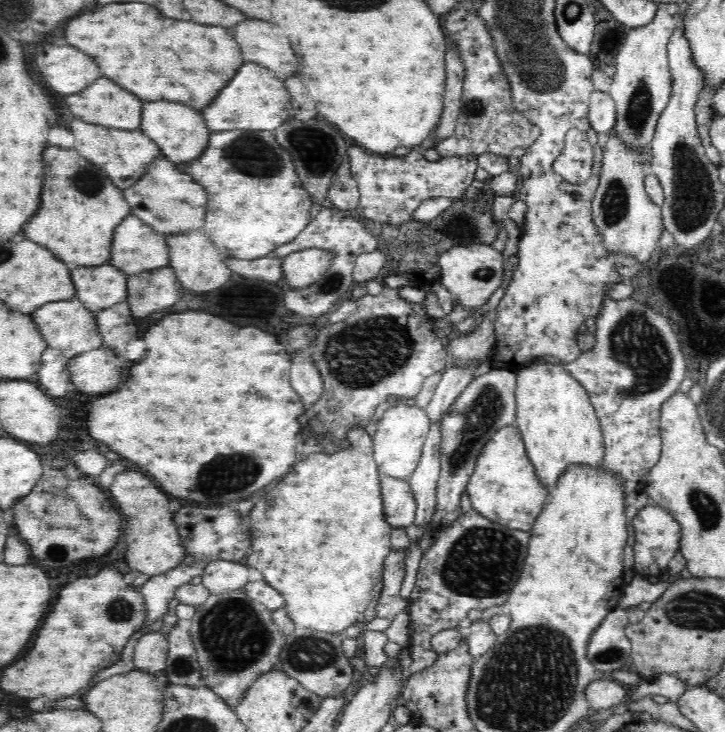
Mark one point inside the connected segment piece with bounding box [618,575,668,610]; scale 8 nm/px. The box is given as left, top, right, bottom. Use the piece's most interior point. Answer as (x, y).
(639, 590)

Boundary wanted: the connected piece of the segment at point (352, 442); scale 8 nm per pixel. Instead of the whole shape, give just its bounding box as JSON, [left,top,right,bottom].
[247,428,392,634]

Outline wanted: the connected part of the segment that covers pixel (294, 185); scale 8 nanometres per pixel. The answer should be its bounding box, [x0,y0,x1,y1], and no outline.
[176,132,312,259]

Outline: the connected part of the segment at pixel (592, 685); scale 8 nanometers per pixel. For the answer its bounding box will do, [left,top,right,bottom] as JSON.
[583,675,625,713]

